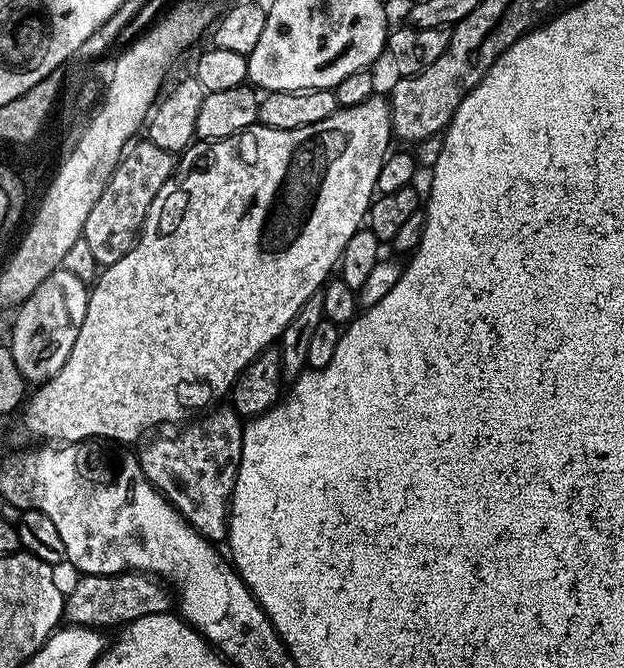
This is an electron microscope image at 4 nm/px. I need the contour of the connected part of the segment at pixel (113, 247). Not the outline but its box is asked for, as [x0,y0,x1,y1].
[82,138,177,265]

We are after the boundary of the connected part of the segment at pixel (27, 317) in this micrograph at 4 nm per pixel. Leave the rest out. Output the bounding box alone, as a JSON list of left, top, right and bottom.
[10,266,89,382]

